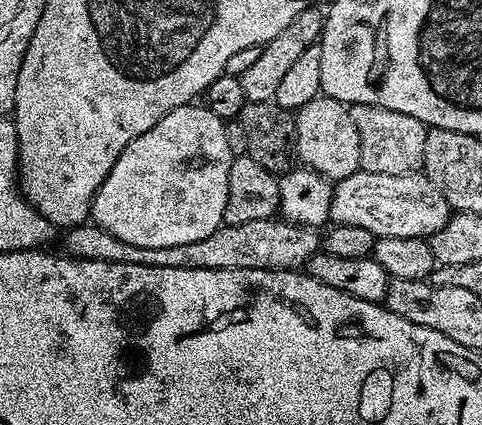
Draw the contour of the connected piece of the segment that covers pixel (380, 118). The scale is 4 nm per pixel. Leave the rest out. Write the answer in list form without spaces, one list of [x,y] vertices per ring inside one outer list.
[[[358,104],[351,107],[354,124],[358,127],[358,140],[362,144],[360,169],[366,172],[382,172],[386,176],[402,176],[423,171],[426,156],[426,136],[429,127],[406,112],[390,112],[390,108],[378,108],[374,104]]]

